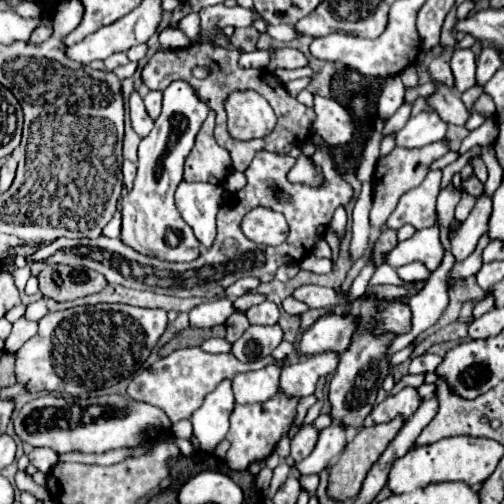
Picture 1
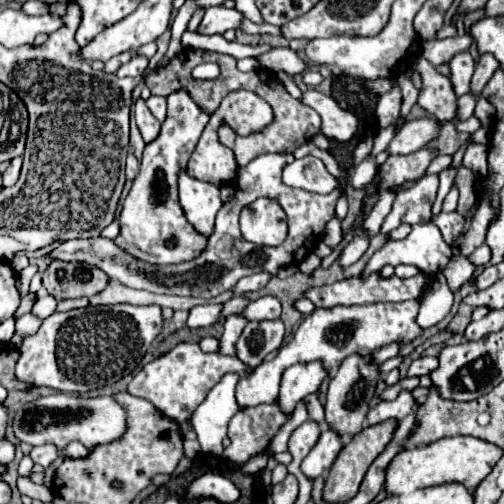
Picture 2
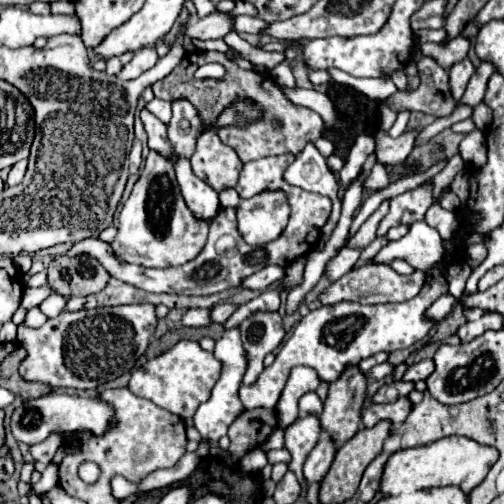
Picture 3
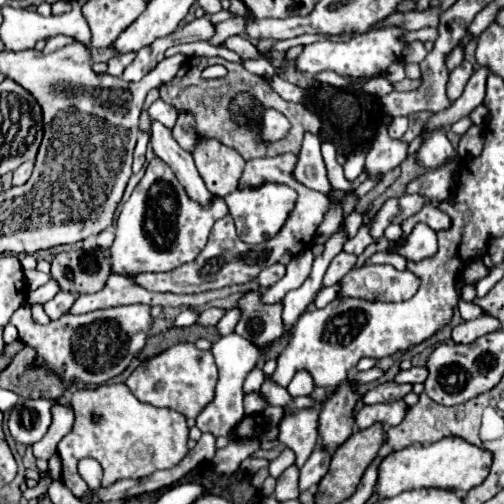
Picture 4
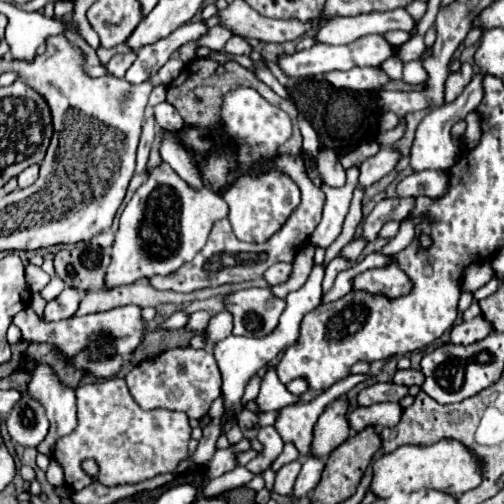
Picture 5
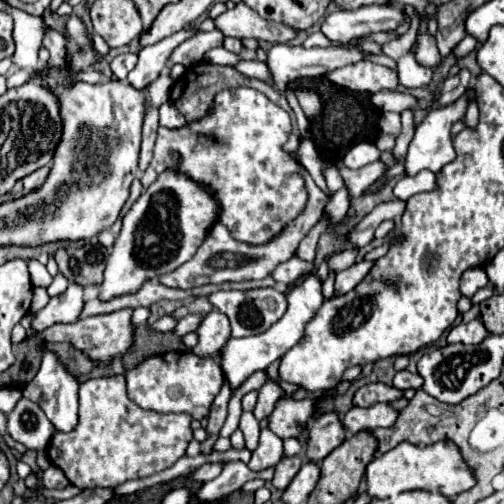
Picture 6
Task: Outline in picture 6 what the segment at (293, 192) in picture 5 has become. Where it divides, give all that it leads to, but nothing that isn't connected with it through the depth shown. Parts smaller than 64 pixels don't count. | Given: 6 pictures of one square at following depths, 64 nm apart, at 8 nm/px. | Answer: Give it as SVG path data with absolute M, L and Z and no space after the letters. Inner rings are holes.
M230 88L222 90L214 98L214 106L210 112L194 120L182 128L170 130L160 128L158 140L154 146L154 158L146 168L144 176L140 174L140 182L148 188L164 170L174 170L196 184L200 184L216 202L218 202L218 222L224 224L232 238L238 242L246 242L252 246L266 244L274 236L278 236L306 206L308 192L302 178L302 164L290 152L284 152L282 146L290 136L290 116L286 110L270 102L262 92L254 88Z

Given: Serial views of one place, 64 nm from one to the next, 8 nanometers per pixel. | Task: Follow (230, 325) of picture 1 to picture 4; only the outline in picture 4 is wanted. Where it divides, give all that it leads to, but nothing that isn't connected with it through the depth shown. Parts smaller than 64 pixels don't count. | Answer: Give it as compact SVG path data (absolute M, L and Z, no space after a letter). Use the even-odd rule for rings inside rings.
M236 332L220 338L212 346L212 354L216 358L216 366L218 366L218 372L220 372L220 380L218 380L218 386L216 386L214 400L200 412L200 416L196 420L196 426L202 432L212 432L218 438L218 436L226 436L228 434L228 428L236 428L240 424L240 420L246 416L244 414L244 404L242 404L242 398L244 398L242 384L244 384L248 372L252 368L256 368L260 362L264 362L266 352L268 352L268 348L260 348L254 342L248 342L246 338L238 336Z

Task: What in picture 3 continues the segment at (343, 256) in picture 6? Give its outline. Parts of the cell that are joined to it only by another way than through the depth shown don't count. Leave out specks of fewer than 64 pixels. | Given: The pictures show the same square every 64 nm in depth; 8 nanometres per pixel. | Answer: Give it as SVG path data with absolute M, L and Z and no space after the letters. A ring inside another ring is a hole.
M384 200L380 204L380 208L360 226L360 230L348 240L348 248L366 248L374 238L376 238L376 228L378 228L378 222L384 218L384 214L388 212L388 200Z

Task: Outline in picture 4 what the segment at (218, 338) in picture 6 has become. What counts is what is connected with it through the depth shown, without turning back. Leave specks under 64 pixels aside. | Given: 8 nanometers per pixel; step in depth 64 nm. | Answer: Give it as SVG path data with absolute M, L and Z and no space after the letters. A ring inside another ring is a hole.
M236 308L228 310L216 324L216 330L220 332L220 336L226 336L226 334L232 334L234 332L234 326L236 326L236 320L240 318L240 312L236 312Z

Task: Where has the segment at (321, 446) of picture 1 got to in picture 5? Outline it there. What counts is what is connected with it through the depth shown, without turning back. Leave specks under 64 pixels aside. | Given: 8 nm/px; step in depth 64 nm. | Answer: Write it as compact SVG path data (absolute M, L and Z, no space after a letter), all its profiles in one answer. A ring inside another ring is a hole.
M310 456L304 464L302 464L302 470L294 482L294 488L292 488L292 500L300 500L304 496L308 496L316 484L320 482L320 474L324 470L324 460L316 458L316 456Z

